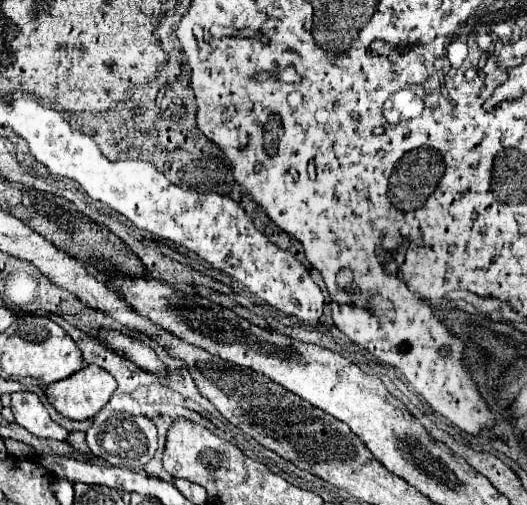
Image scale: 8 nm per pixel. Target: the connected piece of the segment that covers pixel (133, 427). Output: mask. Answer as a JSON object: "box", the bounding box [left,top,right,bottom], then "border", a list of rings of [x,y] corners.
{"box":[86,409,156,471],"border":[[[102,409],[96,417],[92,427],[86,431],[86,443],[94,457],[104,459],[108,465],[118,465],[132,471],[142,471],[142,467],[154,457],[156,453],[156,425],[144,415],[130,415],[118,413],[110,409]]]}

